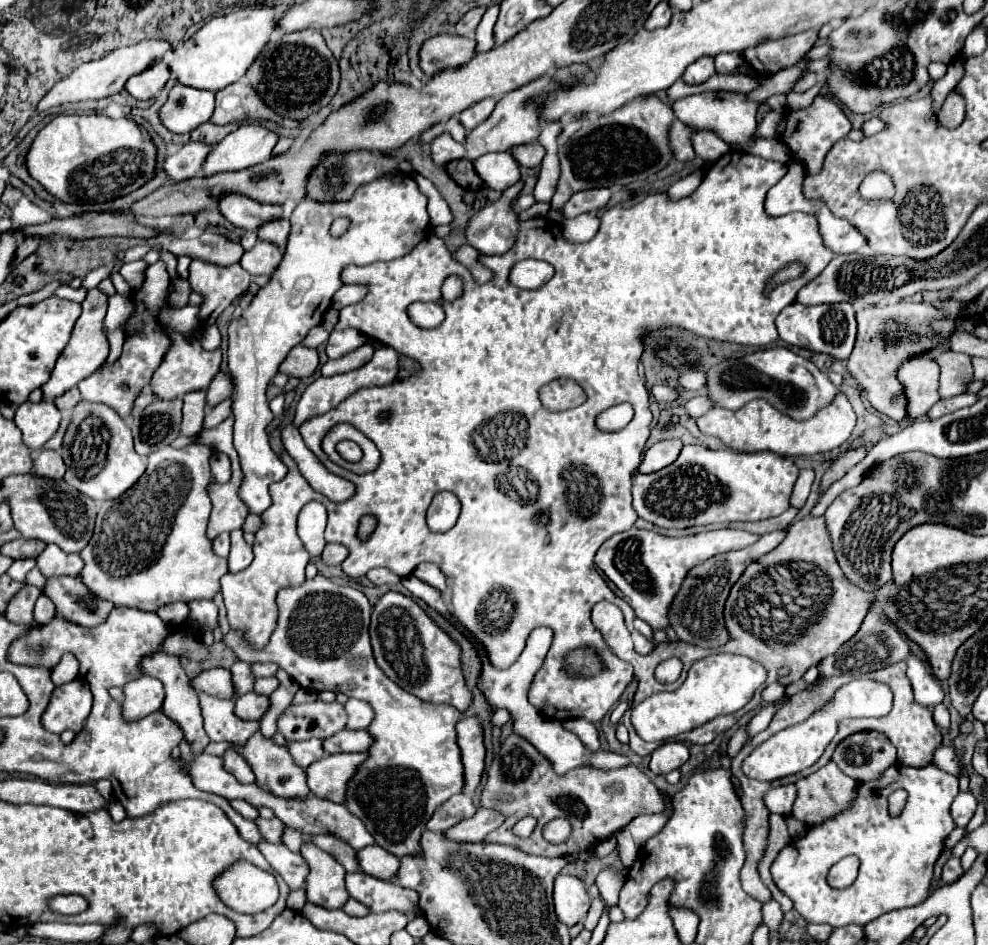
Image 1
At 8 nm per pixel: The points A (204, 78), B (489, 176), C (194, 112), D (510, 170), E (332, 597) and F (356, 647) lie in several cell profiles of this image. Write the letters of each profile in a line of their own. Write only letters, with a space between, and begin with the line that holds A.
A
B D
C
E F

